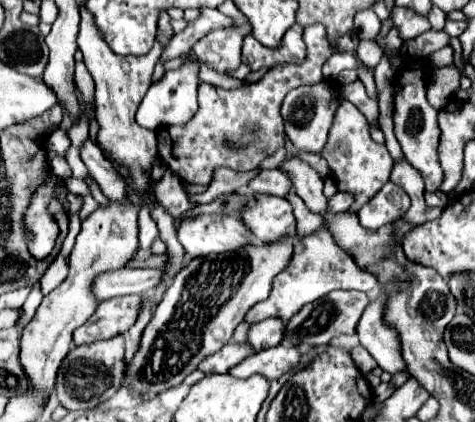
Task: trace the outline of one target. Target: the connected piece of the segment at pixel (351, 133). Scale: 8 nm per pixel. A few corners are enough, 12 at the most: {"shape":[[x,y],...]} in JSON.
{"shape":[[341,101],[321,155],[359,211],[389,181],[387,147]]}

